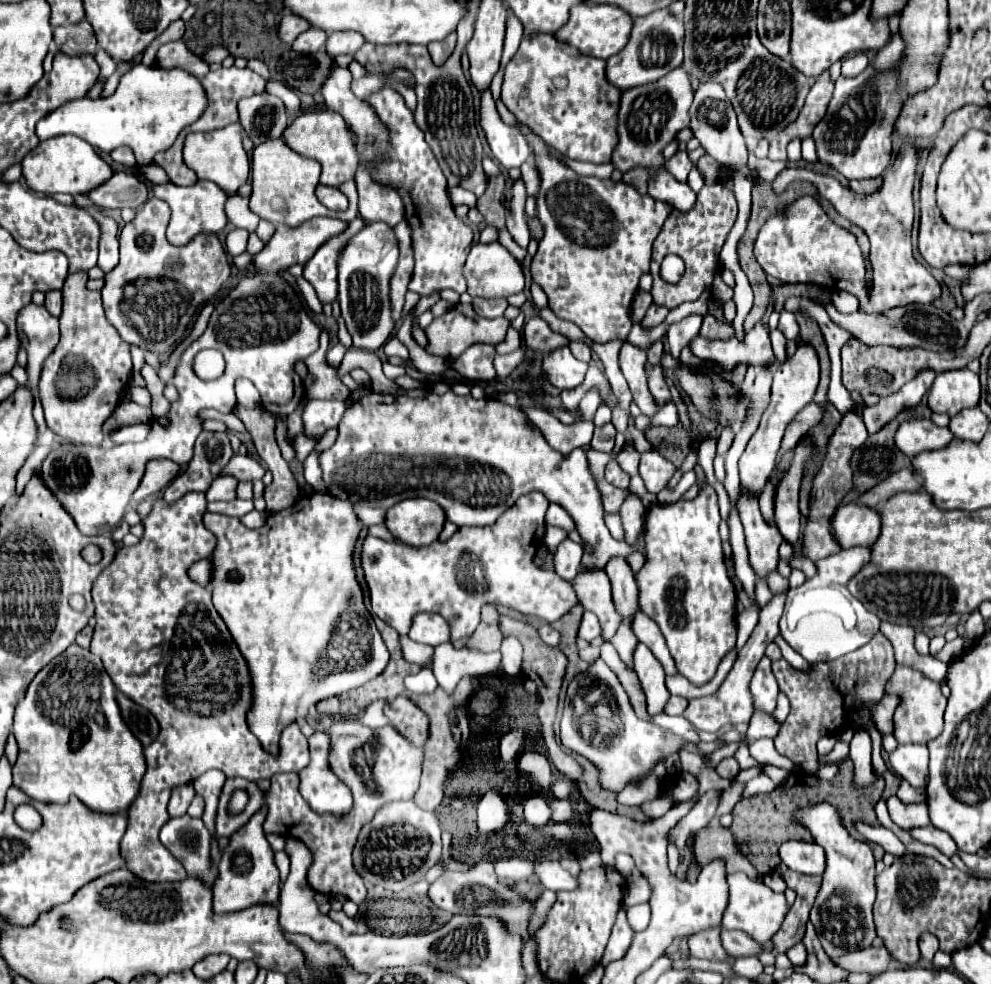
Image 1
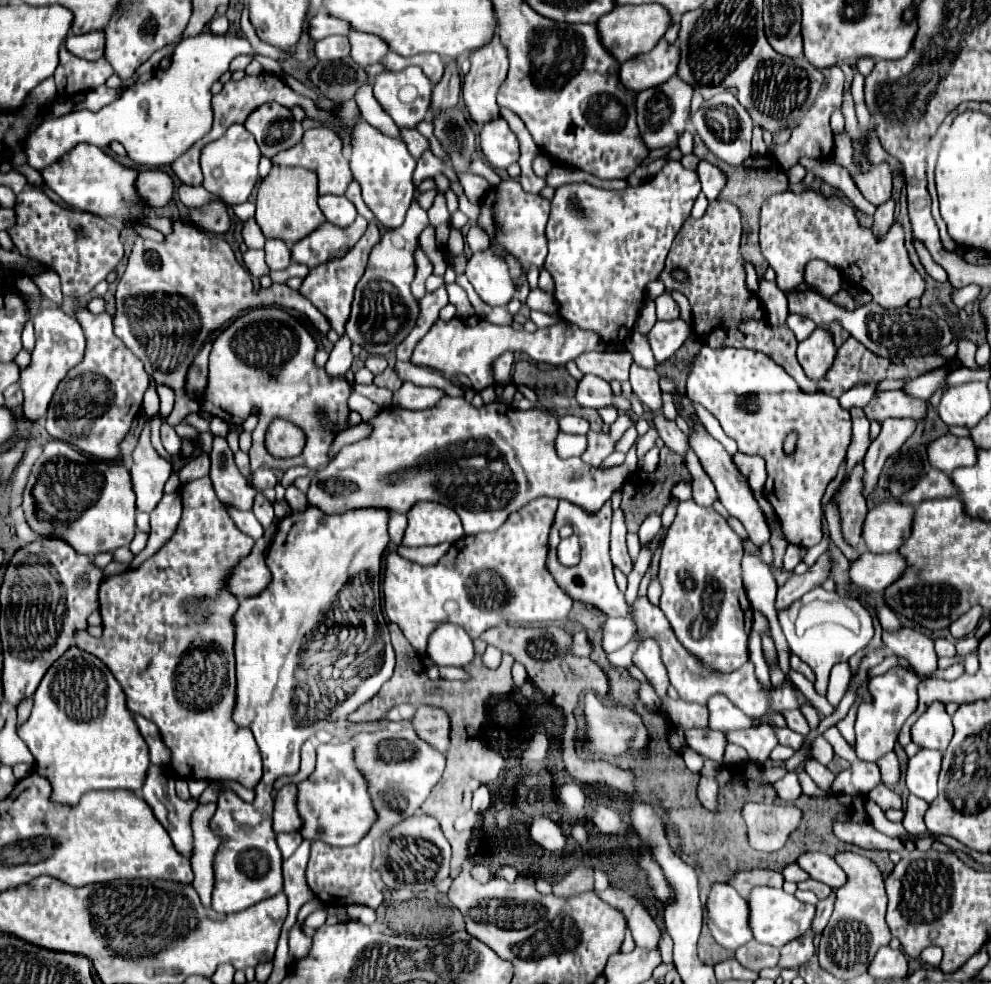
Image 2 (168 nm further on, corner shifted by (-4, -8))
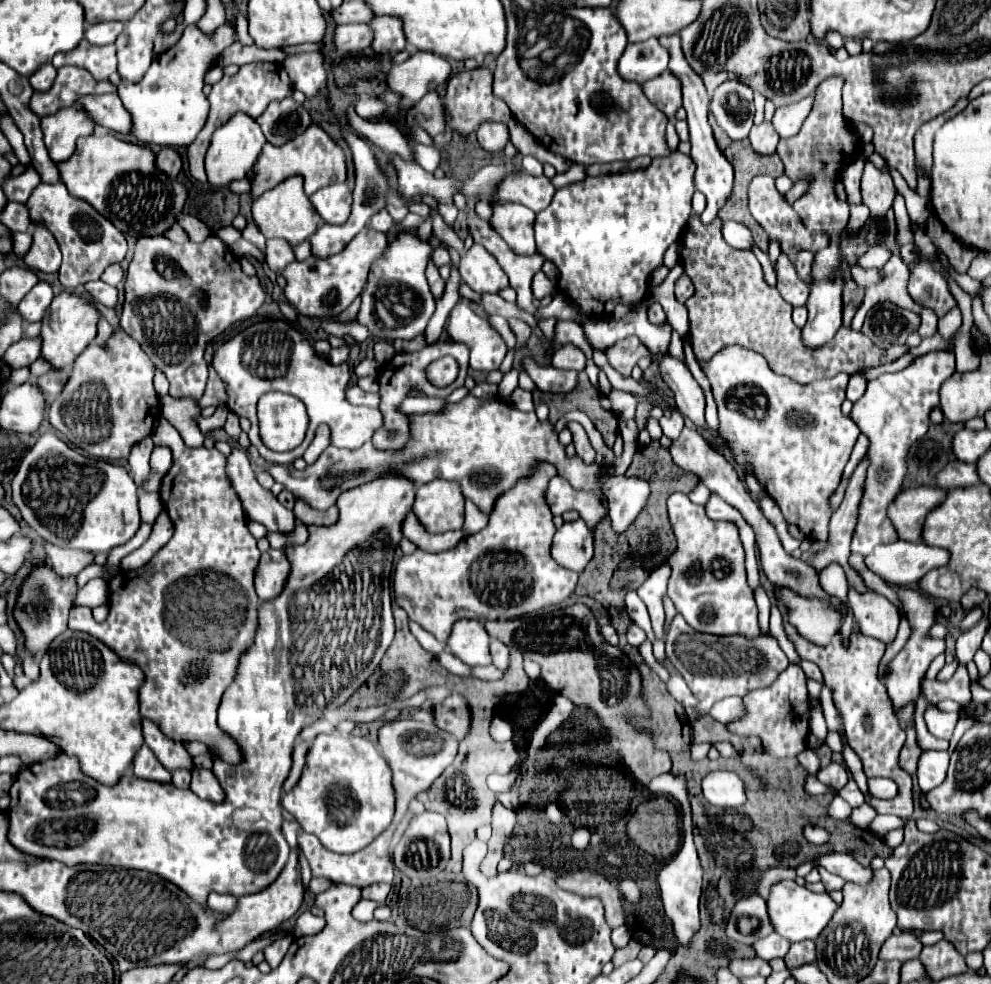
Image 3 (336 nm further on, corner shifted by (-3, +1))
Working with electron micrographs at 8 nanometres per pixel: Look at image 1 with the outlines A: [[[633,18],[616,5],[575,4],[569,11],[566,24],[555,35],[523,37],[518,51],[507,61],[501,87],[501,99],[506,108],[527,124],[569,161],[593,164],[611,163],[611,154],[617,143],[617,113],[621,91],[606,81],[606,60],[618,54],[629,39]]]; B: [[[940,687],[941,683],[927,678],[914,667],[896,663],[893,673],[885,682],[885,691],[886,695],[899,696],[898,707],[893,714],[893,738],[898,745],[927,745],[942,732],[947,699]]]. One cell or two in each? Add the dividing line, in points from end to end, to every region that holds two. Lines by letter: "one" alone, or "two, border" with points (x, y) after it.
A: two, border (555, 35), (562, 44), (569, 44), (580, 53), (598, 57), (605, 61)
B: one

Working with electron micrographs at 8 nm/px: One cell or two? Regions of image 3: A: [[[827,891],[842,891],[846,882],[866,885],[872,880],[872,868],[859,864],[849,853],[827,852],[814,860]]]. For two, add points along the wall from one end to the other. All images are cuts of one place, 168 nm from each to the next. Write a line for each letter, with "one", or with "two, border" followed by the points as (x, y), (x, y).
A: two, border (818, 868), (822, 866), (829, 872), (837, 874), (845, 882)

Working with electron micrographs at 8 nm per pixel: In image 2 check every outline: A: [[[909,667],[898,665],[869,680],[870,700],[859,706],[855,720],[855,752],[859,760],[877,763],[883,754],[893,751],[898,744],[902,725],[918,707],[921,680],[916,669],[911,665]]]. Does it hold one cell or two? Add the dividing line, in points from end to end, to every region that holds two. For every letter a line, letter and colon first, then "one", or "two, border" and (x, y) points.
A: one

